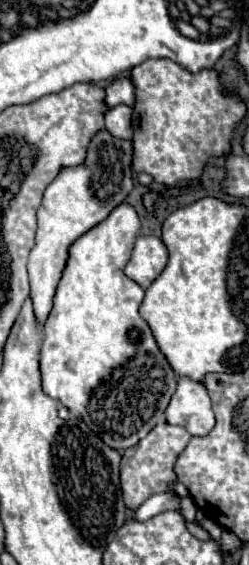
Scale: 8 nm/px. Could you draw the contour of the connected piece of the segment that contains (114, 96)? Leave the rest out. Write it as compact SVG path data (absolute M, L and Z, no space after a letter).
M127 77L113 79L105 87L105 105L111 109L115 105L133 105L135 103L135 93L133 93L133 83Z

